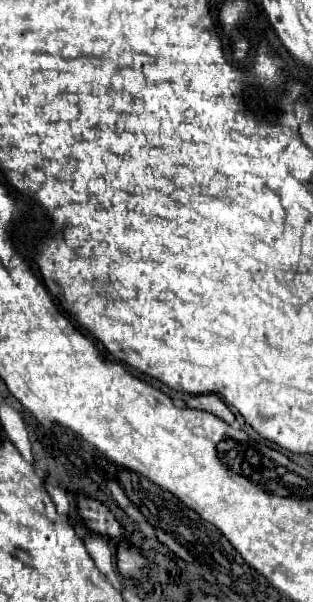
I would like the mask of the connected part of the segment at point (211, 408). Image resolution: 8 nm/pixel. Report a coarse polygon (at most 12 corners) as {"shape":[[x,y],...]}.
{"shape":[[216,394],[190,396],[188,408],[234,422],[234,414]]}

